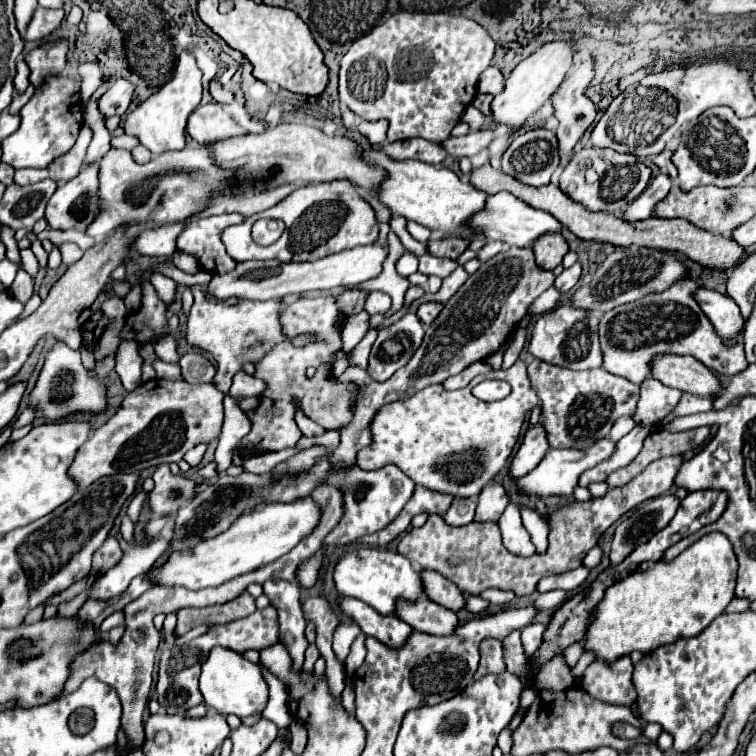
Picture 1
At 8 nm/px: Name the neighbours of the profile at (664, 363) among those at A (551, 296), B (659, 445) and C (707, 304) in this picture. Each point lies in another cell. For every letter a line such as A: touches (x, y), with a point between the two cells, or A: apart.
A: apart
B: apart
C: apart

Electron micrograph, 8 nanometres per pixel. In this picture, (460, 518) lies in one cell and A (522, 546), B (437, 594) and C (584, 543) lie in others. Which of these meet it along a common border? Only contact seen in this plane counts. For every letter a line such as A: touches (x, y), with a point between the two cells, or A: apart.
A: apart
B: apart
C: touches (453, 524)

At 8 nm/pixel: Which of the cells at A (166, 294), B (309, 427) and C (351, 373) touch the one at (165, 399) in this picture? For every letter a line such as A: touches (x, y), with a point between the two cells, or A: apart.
A: apart
B: apart
C: apart

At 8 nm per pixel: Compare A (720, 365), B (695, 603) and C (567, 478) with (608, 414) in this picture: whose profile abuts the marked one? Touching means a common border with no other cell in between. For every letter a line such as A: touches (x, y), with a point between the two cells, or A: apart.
A: touches (618, 375)
B: apart
C: touches (580, 449)

